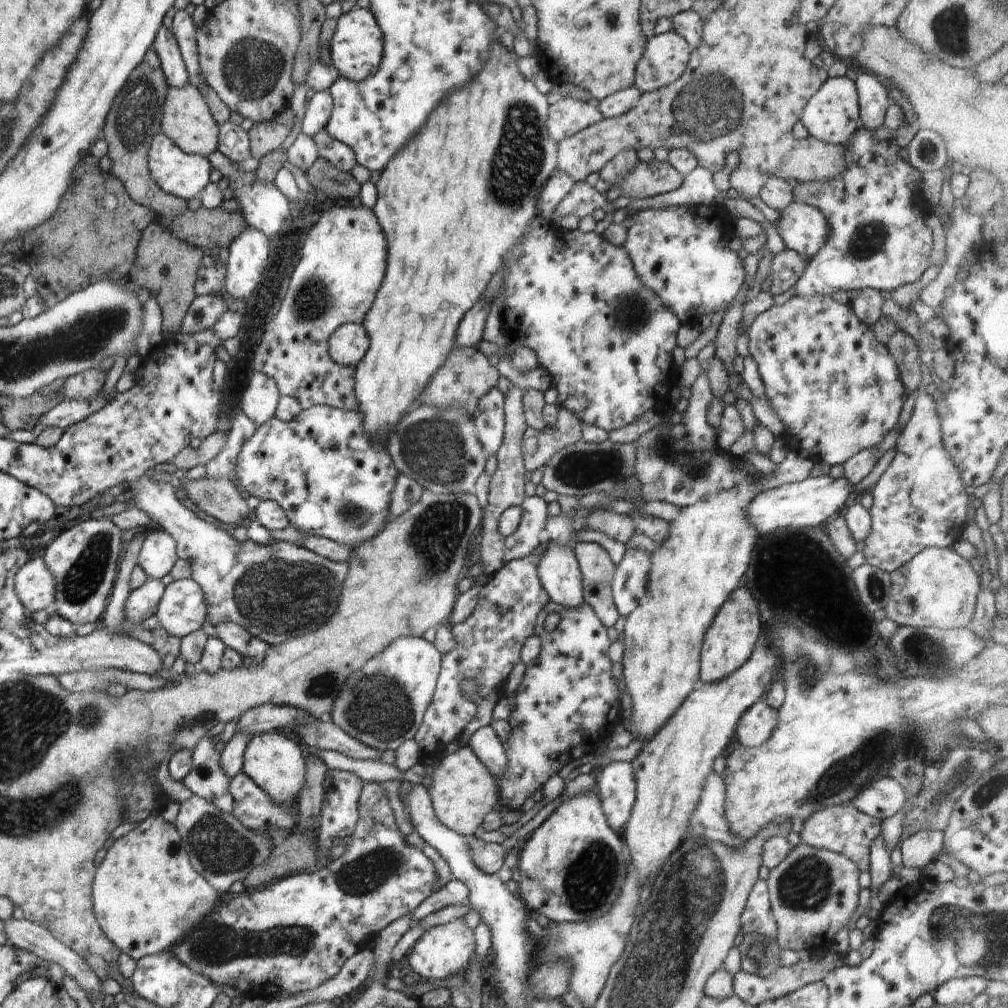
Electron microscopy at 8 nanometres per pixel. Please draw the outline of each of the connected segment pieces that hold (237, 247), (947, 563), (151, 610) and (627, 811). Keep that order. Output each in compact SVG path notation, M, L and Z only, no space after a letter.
M250 227L232 240L228 250L230 256L225 269L227 296L246 300L258 288L268 266L270 240L260 230Z
M927 547L918 552L910 562L890 574L892 588L891 598L885 607L887 618L890 618L898 626L907 625L915 628L954 629L969 627L978 594L982 588L979 571L977 564L962 558L952 547Z
M150 578L139 588L132 589L124 604L126 620L130 624L140 624L155 615L165 588L162 580Z
M614 761L595 772L595 784L608 826L622 830L630 818L635 802L636 780L627 761Z

